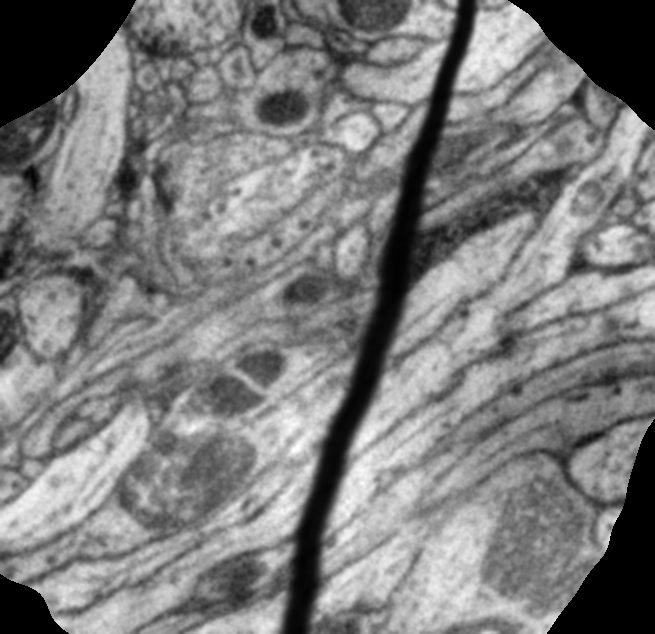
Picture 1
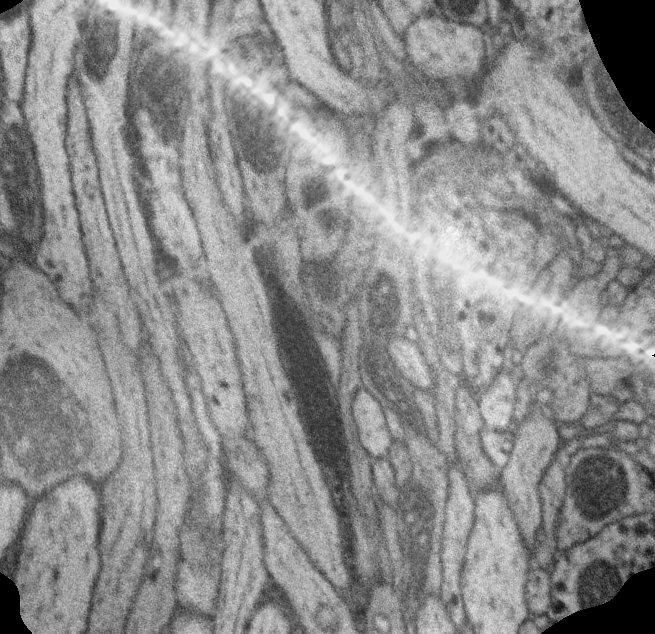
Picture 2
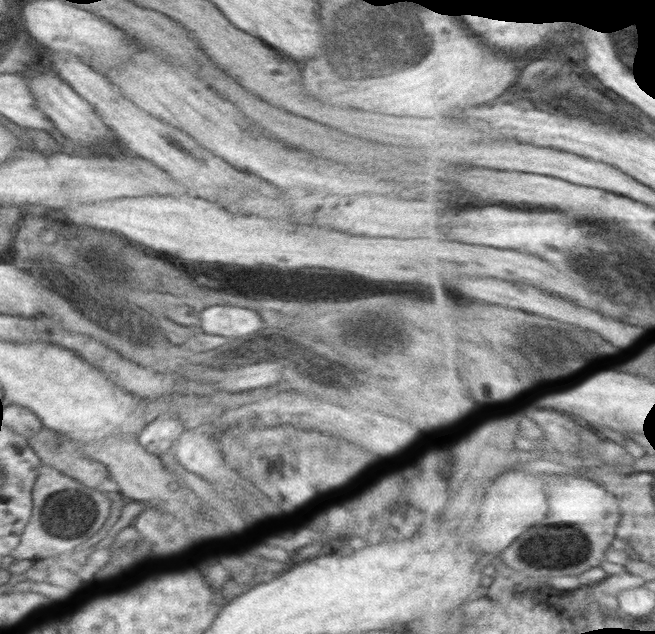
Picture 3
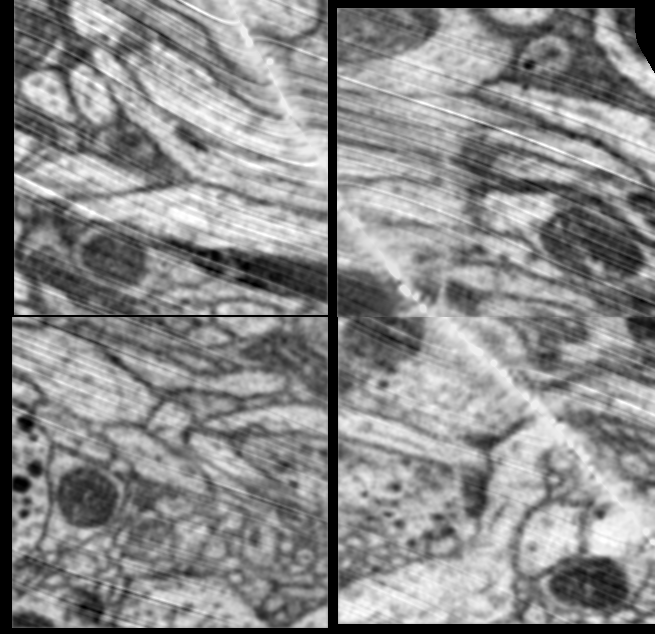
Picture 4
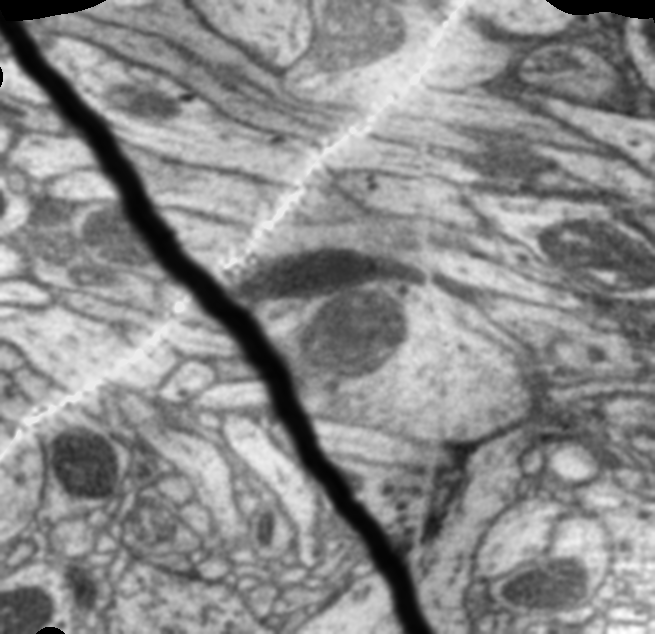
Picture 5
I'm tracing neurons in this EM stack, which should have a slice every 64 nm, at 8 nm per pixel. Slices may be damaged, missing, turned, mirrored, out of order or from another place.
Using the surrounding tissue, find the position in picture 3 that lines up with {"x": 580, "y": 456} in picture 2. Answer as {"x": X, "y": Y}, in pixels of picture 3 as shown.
{"x": 101, "y": 512}

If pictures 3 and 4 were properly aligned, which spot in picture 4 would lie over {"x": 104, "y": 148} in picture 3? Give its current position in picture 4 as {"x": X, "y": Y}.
{"x": 126, "y": 145}

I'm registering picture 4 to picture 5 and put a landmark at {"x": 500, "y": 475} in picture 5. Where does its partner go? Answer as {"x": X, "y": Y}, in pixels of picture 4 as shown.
{"x": 527, "y": 471}

